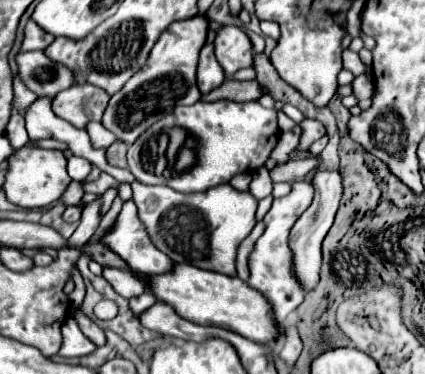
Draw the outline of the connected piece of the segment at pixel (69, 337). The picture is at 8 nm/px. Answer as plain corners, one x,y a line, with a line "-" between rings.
66,320
62,326
62,336
64,336
64,344
60,348
60,356
62,358
76,358
76,356
84,356
90,354
96,346
86,340
78,328
78,324
74,320

